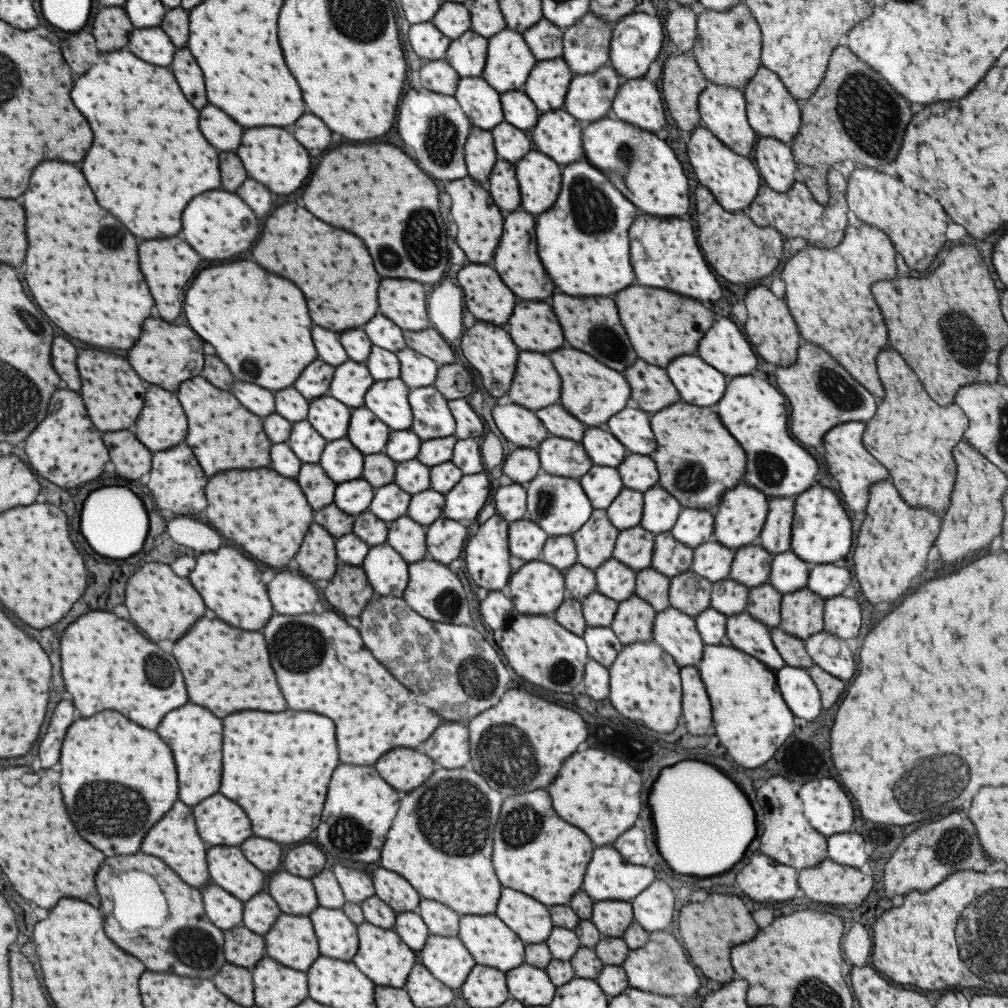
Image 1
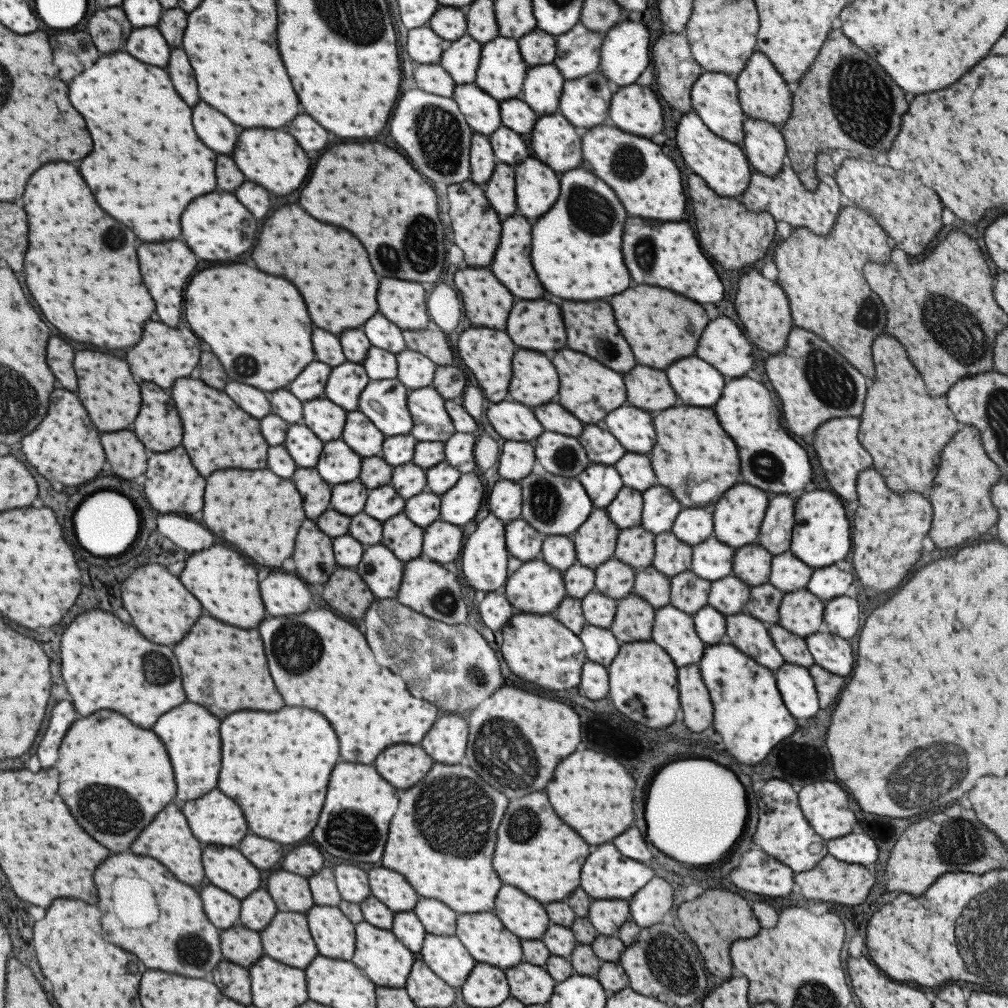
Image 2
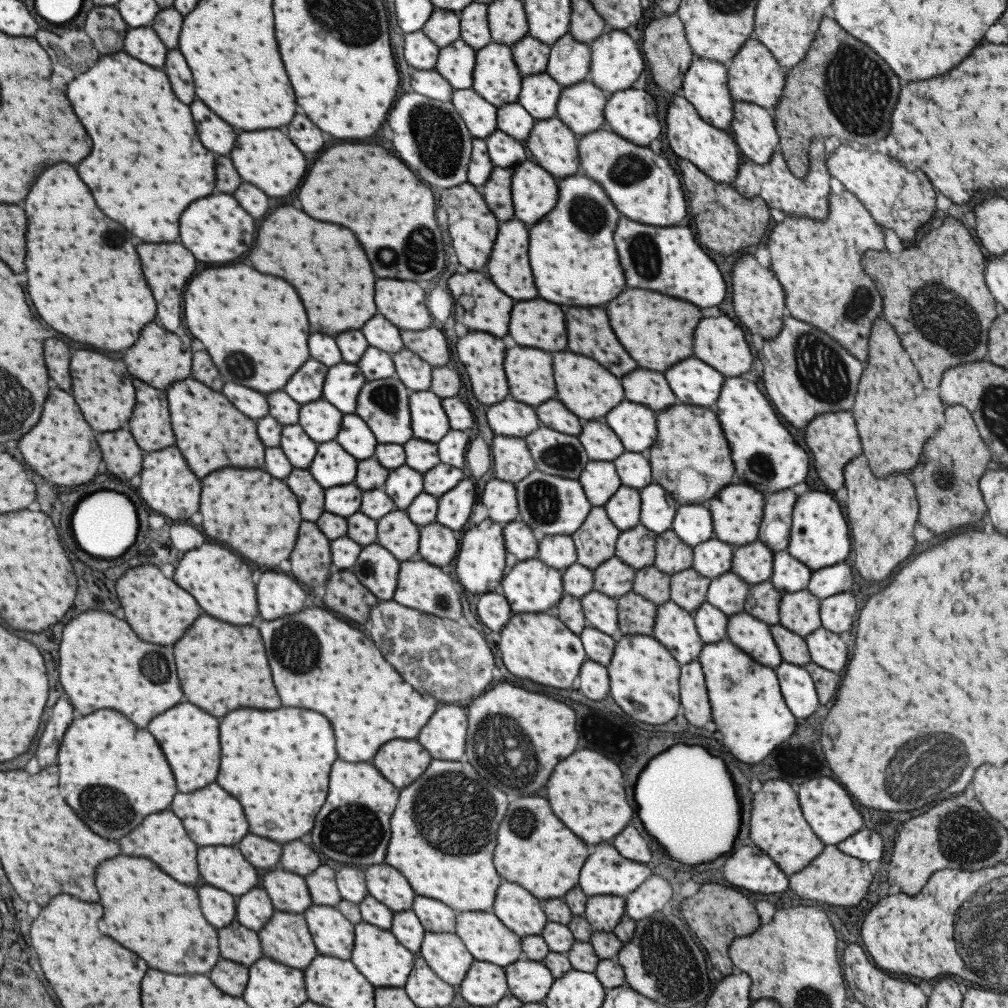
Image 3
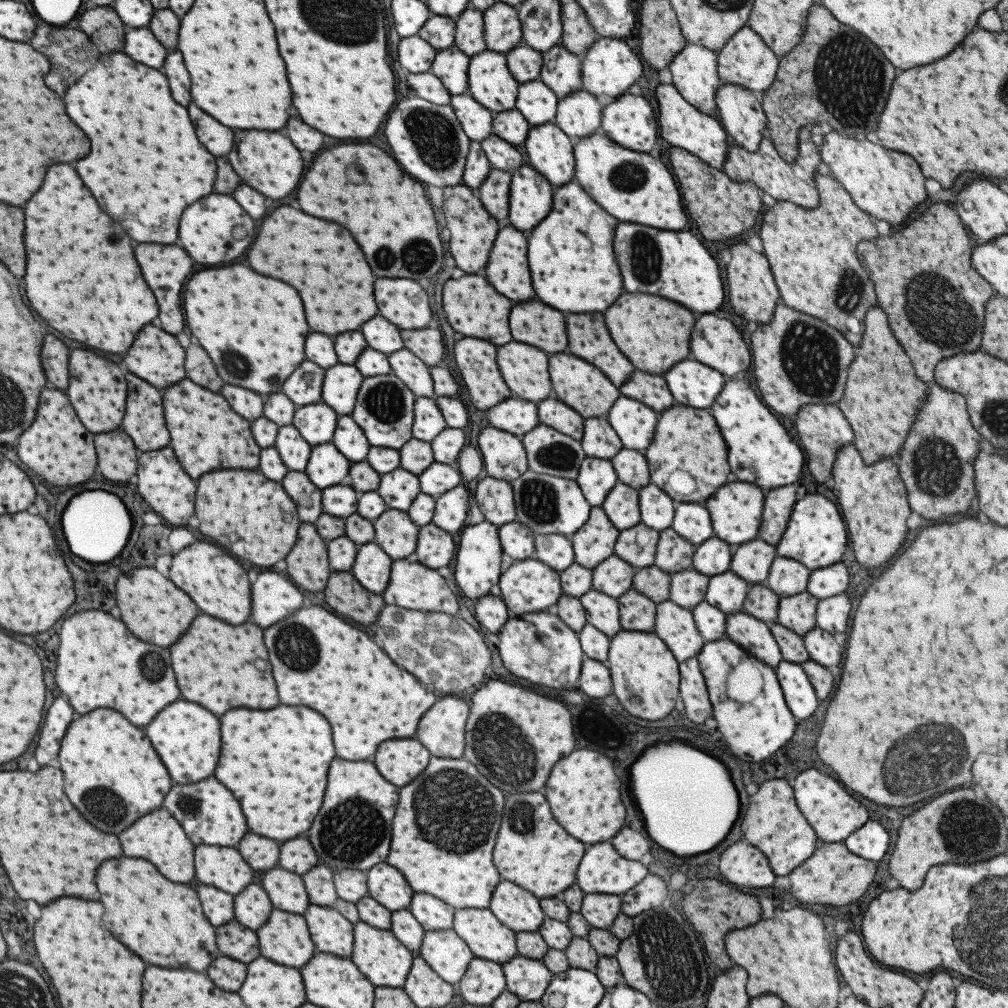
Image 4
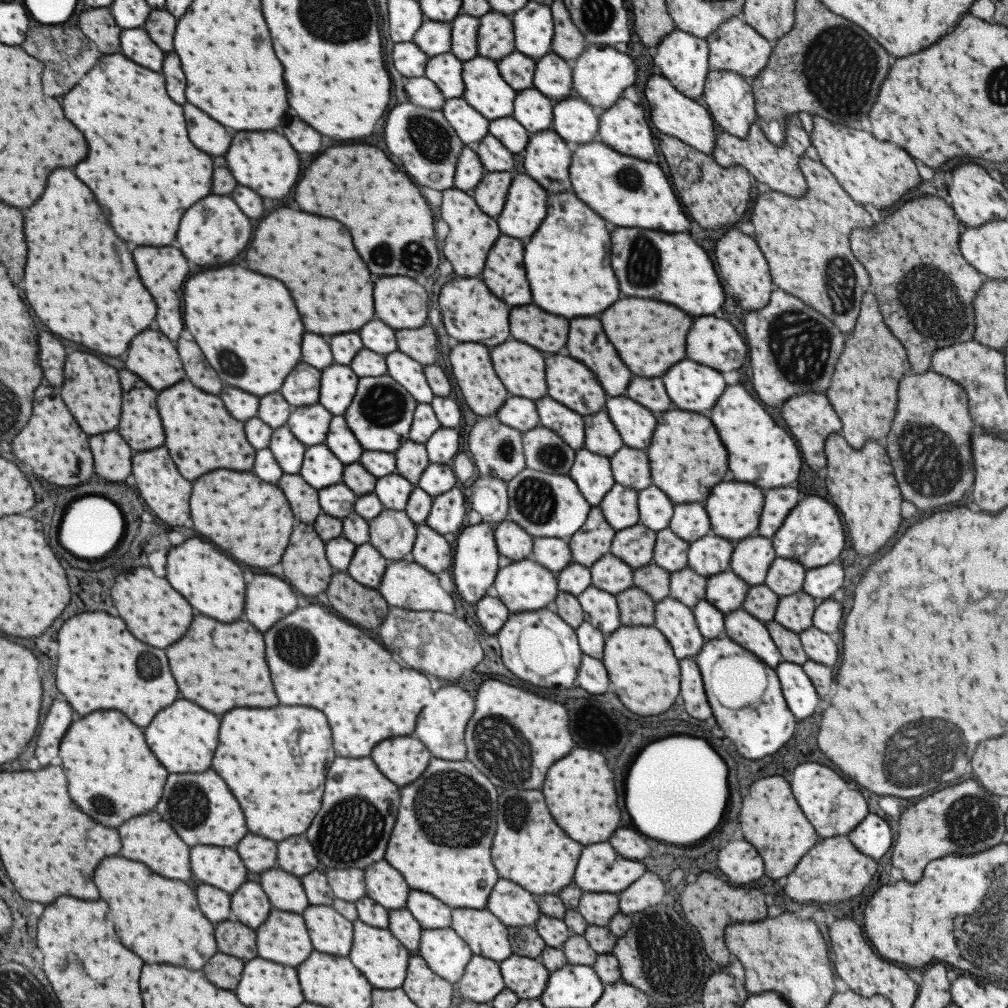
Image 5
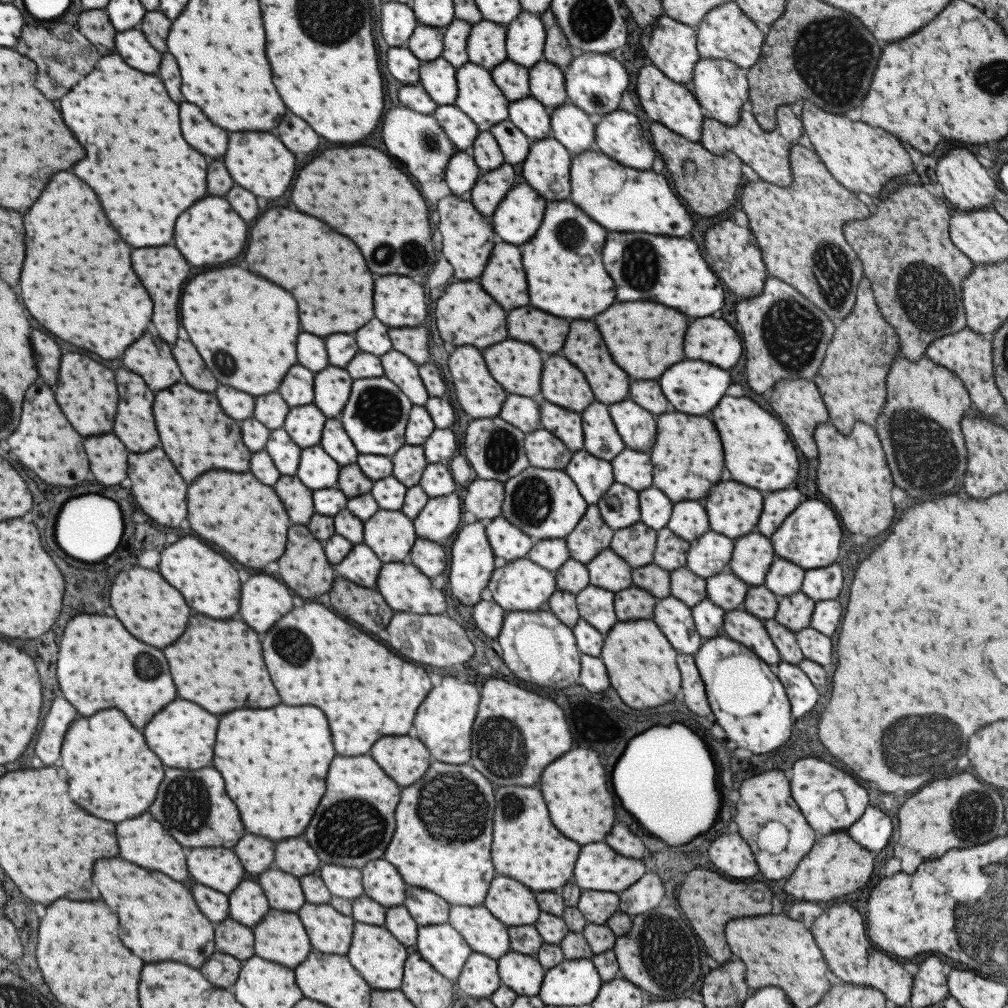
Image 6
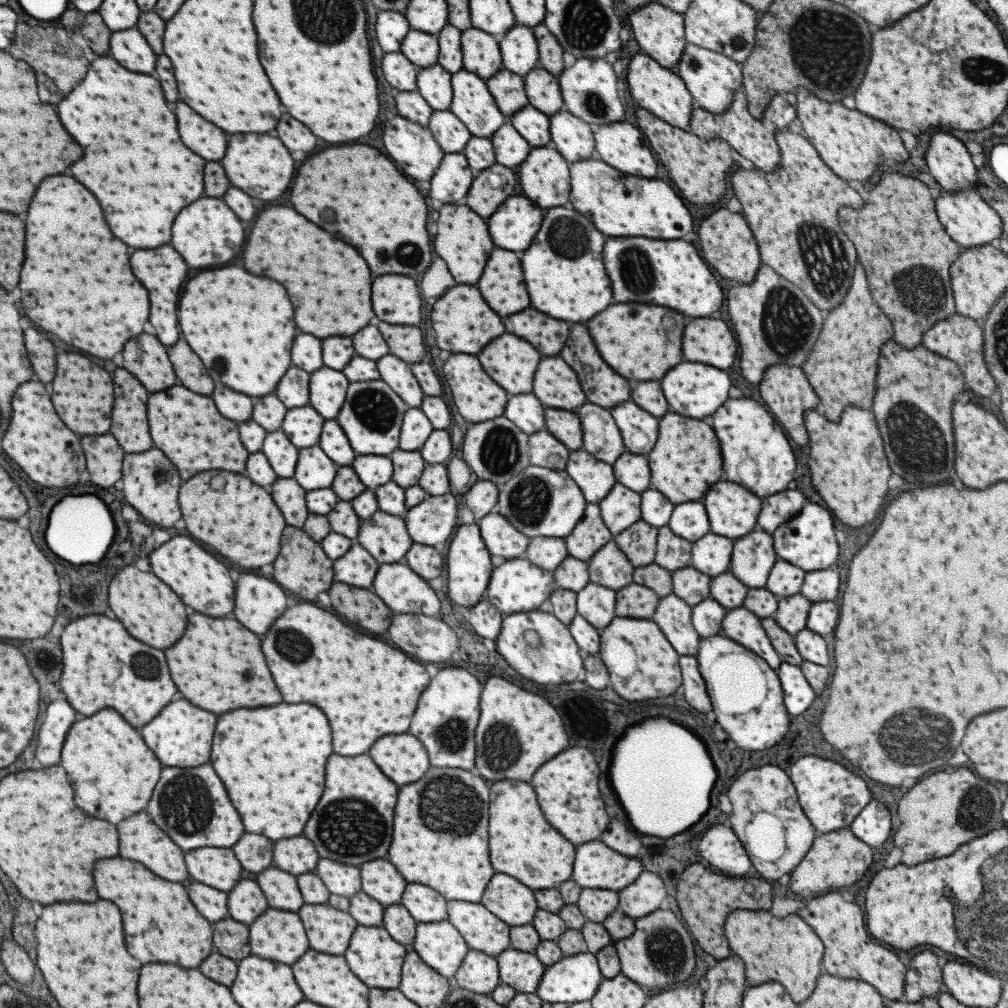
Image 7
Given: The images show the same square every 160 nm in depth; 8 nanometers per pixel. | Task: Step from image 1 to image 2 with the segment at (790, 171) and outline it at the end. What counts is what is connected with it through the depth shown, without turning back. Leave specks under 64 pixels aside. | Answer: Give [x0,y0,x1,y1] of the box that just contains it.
[740,117,786,176]

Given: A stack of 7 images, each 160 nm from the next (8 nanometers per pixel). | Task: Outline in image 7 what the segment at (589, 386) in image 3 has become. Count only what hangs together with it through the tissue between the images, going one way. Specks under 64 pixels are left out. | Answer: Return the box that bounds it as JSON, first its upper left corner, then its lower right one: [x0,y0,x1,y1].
[533,358,585,411]

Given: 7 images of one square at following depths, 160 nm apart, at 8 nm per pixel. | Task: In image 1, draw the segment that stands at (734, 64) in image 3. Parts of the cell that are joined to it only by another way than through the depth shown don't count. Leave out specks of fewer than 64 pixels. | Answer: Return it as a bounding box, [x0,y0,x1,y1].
[742,65,800,145]

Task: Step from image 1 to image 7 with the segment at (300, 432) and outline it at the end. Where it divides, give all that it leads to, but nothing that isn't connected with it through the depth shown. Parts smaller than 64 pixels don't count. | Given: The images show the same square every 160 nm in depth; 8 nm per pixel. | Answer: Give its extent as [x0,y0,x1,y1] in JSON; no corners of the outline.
[260,428,298,478]

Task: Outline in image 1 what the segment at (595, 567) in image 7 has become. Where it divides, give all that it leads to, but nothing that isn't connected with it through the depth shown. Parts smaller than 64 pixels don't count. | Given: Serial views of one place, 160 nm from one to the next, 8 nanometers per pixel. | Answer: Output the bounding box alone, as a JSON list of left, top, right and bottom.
[593,557,635,603]

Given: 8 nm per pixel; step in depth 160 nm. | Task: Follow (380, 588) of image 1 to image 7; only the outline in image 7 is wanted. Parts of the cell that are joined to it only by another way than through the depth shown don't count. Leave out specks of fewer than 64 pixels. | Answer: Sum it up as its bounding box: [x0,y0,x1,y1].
[332,543,379,588]

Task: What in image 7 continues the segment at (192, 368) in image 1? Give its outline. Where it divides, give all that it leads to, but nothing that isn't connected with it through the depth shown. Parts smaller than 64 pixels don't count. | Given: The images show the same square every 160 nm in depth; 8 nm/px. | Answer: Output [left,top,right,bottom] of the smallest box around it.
[121,334,175,392]

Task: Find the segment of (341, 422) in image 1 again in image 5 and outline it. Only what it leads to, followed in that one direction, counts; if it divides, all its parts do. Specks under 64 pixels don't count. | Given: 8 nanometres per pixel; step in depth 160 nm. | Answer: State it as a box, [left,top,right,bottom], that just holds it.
[285,402,332,447]

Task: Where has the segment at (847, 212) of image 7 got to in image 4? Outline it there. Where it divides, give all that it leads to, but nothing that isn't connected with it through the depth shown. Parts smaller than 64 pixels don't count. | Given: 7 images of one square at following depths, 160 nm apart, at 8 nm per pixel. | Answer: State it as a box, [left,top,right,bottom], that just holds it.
[857,204,995,384]

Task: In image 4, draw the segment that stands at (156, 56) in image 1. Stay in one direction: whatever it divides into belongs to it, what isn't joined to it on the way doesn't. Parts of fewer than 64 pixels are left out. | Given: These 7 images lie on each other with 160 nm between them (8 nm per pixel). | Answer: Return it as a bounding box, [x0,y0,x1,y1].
[123,28,163,68]

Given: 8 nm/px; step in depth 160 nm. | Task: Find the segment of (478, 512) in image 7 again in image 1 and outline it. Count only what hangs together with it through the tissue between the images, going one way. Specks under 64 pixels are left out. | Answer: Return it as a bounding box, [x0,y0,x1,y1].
[493,483,526,522]

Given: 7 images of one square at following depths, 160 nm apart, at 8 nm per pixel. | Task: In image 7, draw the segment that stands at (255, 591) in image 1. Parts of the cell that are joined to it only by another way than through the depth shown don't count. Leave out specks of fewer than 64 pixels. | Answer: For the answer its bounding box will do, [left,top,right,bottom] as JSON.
[149,536,233,616]

